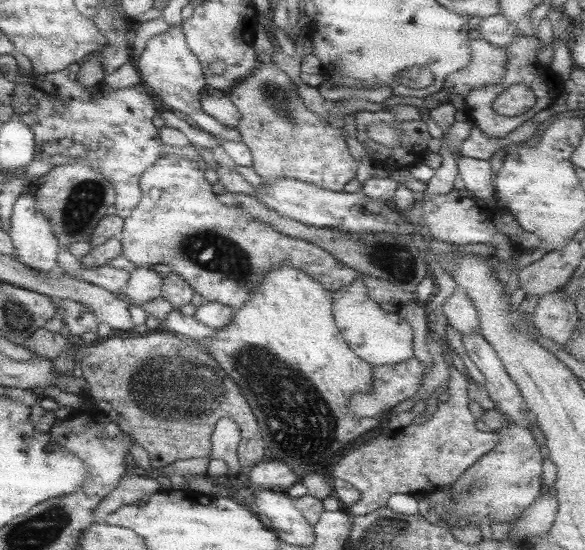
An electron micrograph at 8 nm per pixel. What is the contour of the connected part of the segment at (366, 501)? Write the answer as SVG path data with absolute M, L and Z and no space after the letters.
M445 361L450 369L450 378L447 380L449 385L448 393L450 396L447 401L439 402L432 417L424 422L411 423L406 427L396 430L391 436L384 434L360 445L358 448L350 449L333 467L332 477L349 483L360 491L360 499L350 507L346 507L347 513L352 516L363 516L372 513L387 505L391 495L396 493L413 494L422 496L425 493L442 490L444 485L451 485L456 478L474 465L484 454L488 453L498 441L495 432L485 432L476 429L476 418L469 410L468 392L472 383L466 379L453 363Z

